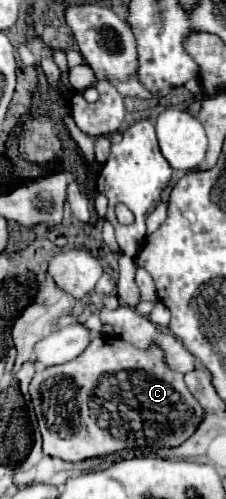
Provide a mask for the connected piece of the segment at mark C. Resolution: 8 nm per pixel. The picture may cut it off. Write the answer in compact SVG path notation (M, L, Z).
M91 334L87 350L83 350L75 360L35 374L29 384L29 394L43 436L43 452L67 462L107 456L123 448L179 446L195 432L203 414L199 402L189 394L183 374L167 366L163 350L159 350L157 344L139 350L119 338L109 342L101 334Z

